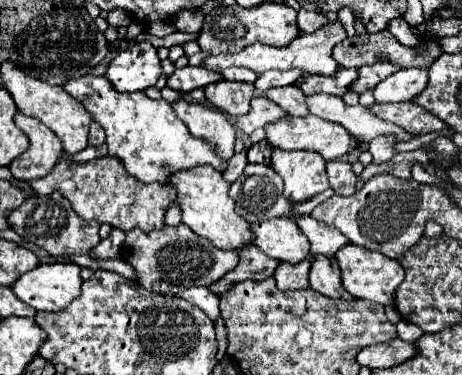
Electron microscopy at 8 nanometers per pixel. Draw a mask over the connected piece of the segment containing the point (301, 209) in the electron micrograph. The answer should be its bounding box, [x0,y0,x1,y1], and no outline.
[292,188,334,215]

